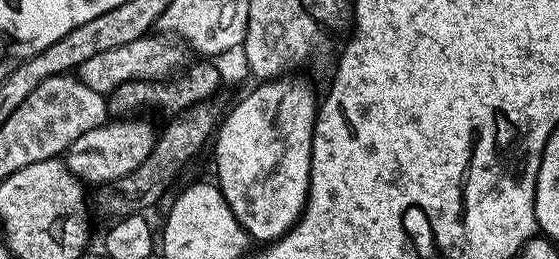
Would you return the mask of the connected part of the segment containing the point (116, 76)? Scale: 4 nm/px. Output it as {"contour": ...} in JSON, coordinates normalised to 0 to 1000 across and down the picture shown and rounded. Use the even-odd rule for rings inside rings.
{"contour":[[[267,127],[247,158],[233,158],[233,174],[211,174],[211,189],[190,189],[190,205],[174,205],[161,236],[147,236],[140,263],[140,297],[168,359],[191,371],[211,328],[247,320],[252,313],[293,313],[317,286],[331,255],[327,162],[292,127]]]}

